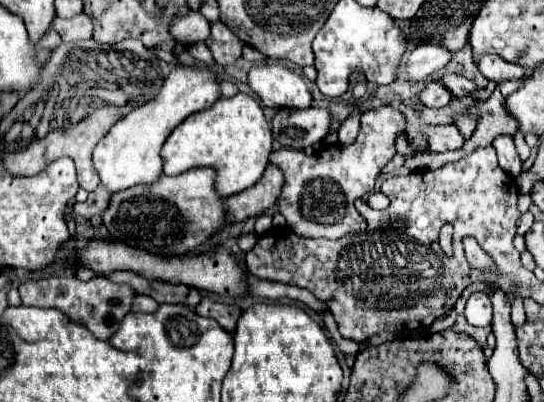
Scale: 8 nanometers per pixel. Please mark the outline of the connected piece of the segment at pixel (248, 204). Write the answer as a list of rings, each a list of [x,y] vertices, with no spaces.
[[[268,165],[264,175],[250,189],[244,189],[242,193],[236,193],[224,199],[228,223],[246,221],[248,217],[254,217],[254,215],[258,217],[266,213],[270,207],[274,207],[280,195],[282,183],[284,183],[282,171],[278,171],[278,167],[274,165]]]

